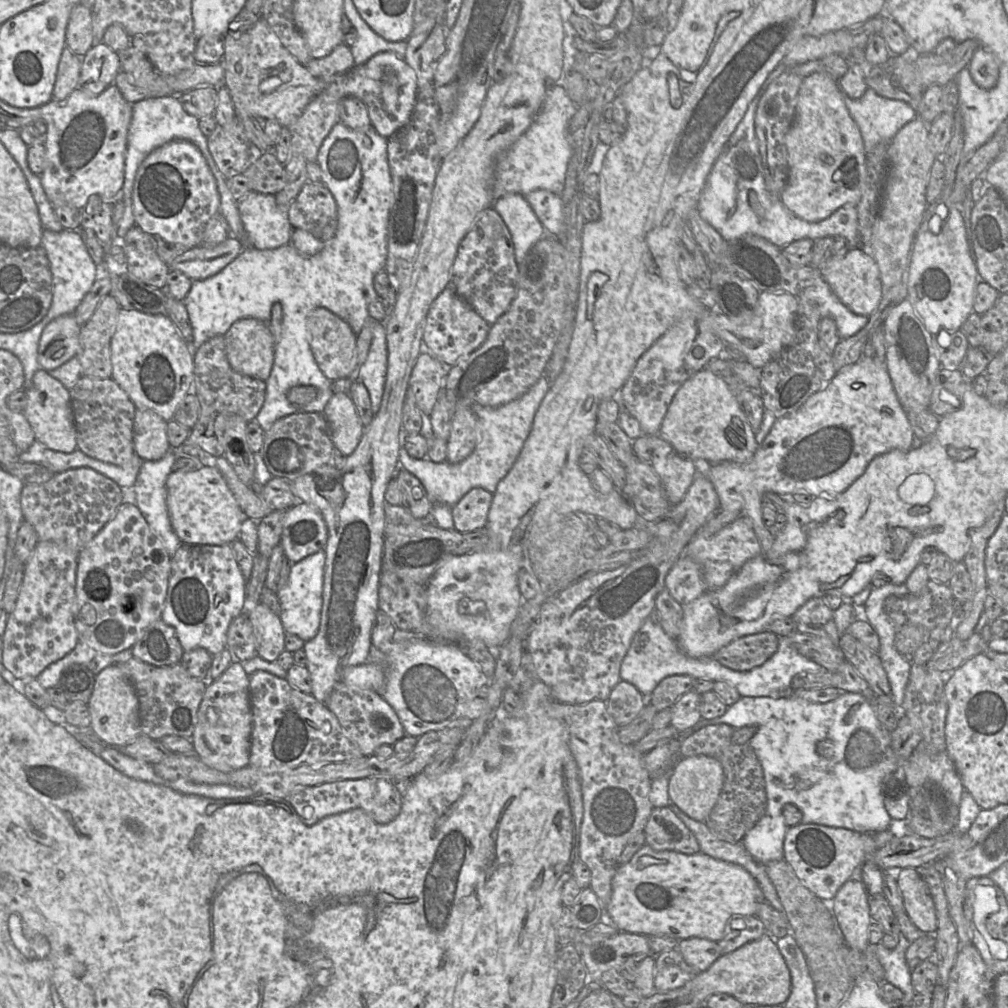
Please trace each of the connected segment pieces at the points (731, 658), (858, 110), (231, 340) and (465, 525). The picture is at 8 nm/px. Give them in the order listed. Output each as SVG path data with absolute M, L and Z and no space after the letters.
M770 630L737 638L712 657L735 671L749 671L762 665L778 649L779 636Z
M869 87L858 99L847 95L843 99L860 129L866 153L879 143L889 143L905 124L917 117L905 101L883 97Z
M254 318L234 322L223 335L231 368L266 381L274 362L275 338L269 324Z
M481 488L471 489L452 506L454 529L460 533L486 529L493 494Z

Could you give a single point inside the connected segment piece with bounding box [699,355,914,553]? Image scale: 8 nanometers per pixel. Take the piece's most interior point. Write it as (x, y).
(827, 443)

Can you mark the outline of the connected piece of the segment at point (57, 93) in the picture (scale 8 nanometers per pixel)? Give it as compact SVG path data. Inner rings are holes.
M67 47L63 49L52 93L53 100L64 101L77 88L83 57L75 55Z

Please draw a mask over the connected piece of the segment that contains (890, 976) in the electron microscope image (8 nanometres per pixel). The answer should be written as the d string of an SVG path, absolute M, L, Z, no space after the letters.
M878 943L873 946L873 951L885 971L884 981L895 985L903 992L901 1006L910 1006L915 991L911 983L912 970L906 963L906 949L898 945L894 949L887 949Z

